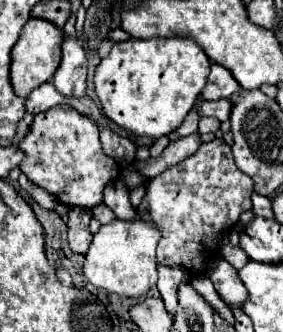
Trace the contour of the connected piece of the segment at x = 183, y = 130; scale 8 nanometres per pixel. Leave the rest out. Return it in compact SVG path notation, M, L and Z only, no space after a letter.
M190 110L190 114L186 116L186 120L184 120L174 132L170 132L168 138L170 138L170 140L176 140L176 136L188 136L188 134L196 132L196 130L198 130L198 120L200 120L200 116Z

